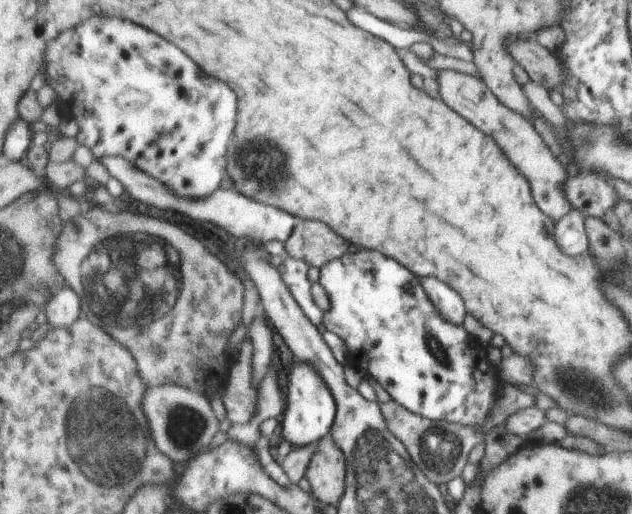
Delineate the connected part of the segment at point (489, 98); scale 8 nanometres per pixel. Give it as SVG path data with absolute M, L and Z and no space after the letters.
M451 69L437 71L438 98L454 109L463 120L470 121L475 128L480 129L487 136L492 137L497 145L505 153L509 164L516 169L529 182L530 191L533 193L535 204L553 220L559 220L570 211L570 202L566 198L564 187L566 186L565 170L563 166L551 156L539 134L533 130L533 126L523 120L520 114L515 114L506 105L501 106L497 97L487 88L481 79L472 75L459 74Z

